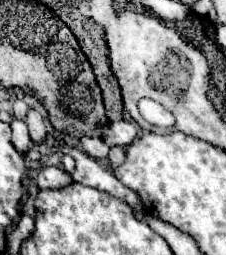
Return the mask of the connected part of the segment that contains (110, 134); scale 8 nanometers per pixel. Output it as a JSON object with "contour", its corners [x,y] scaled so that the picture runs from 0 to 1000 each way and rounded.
{"contour":[[[522,471],[522,478],[487,478],[460,494],[451,541],[469,549],[469,565],[487,573],[566,573],[584,565],[584,549],[611,533],[611,502],[593,478],[566,471]]]}

